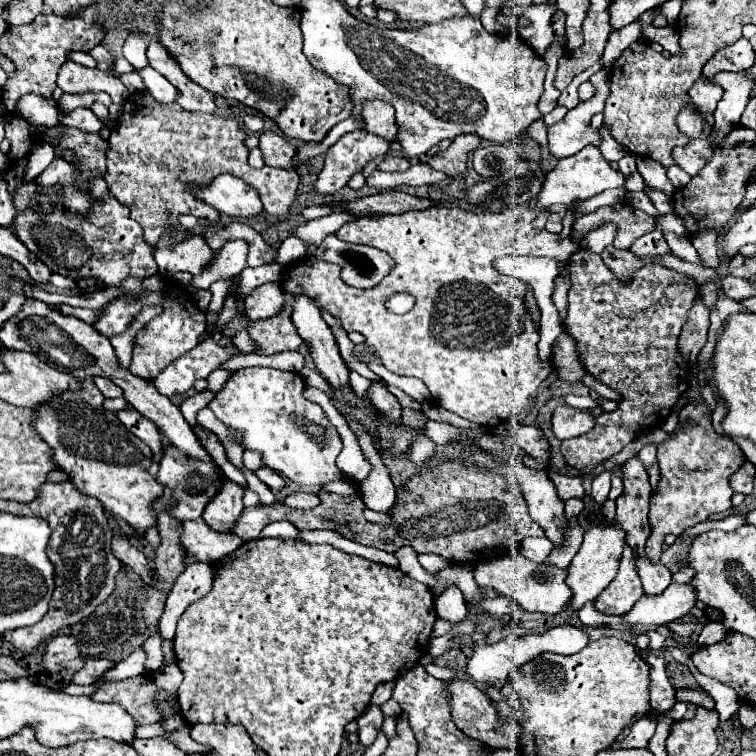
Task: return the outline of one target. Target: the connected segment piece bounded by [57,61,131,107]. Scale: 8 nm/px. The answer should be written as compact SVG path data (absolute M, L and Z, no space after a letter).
M67 61L65 65L61 65L59 77L57 77L57 87L65 93L105 91L113 97L113 103L117 103L121 107L123 107L125 99L131 95L131 91L115 75L105 75L99 69L87 69L73 61Z

